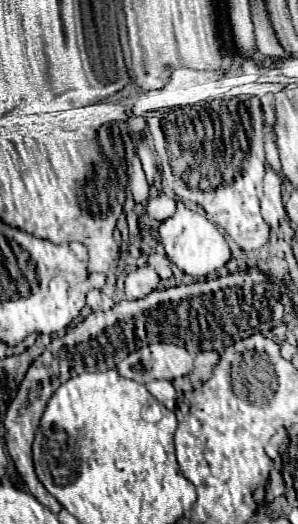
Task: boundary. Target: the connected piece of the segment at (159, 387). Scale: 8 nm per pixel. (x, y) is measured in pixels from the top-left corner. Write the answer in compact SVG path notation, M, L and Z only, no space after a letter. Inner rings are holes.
M152 380L152 382L146 384L146 388L148 388L148 392L150 392L154 398L158 398L168 410L174 410L174 408L177 407L178 393L174 386L172 386L172 382L168 382L168 380Z

